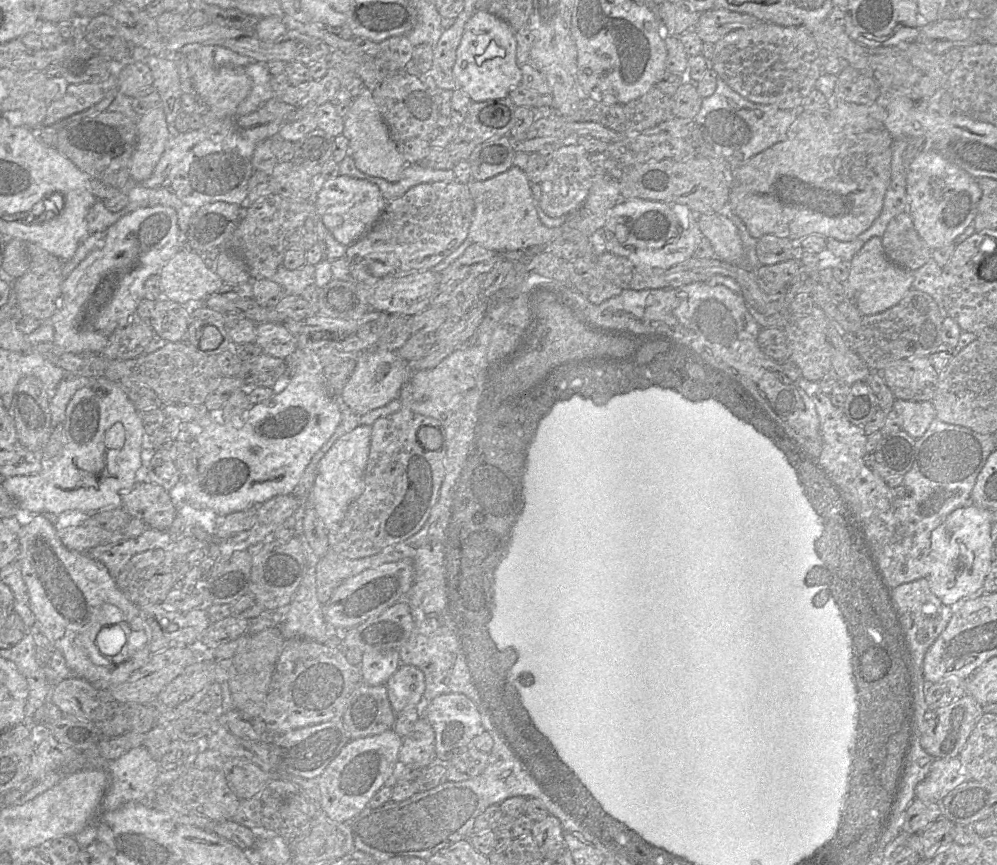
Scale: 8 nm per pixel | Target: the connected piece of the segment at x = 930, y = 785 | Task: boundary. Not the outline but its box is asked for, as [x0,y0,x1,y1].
[916,757,971,802]

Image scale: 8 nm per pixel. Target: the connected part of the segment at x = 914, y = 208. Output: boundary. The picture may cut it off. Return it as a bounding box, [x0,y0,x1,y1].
[906,149,981,250]

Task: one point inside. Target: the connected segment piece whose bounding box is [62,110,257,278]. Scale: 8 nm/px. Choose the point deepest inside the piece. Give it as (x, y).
(213, 164)

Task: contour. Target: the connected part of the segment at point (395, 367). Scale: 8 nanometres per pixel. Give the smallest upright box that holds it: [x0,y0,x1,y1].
[343,349,410,415]

